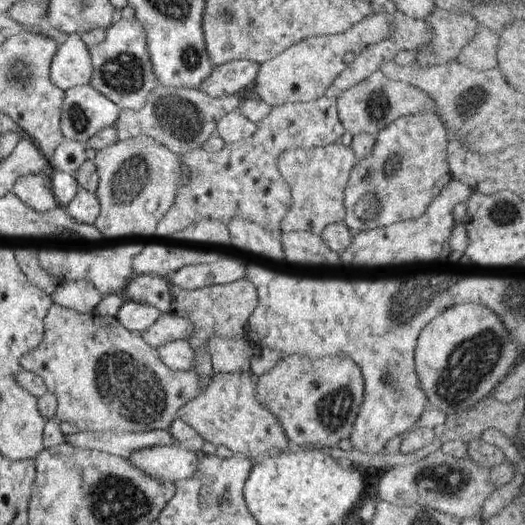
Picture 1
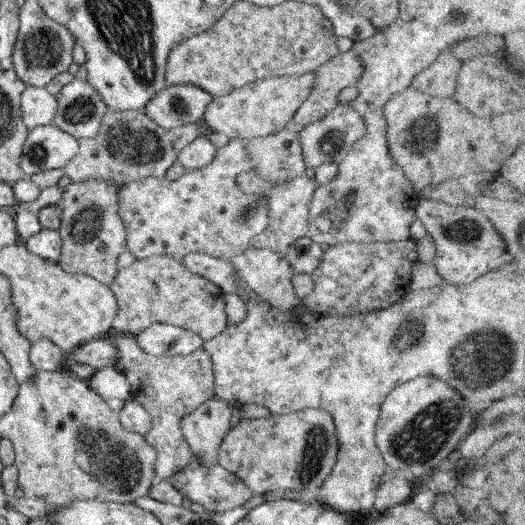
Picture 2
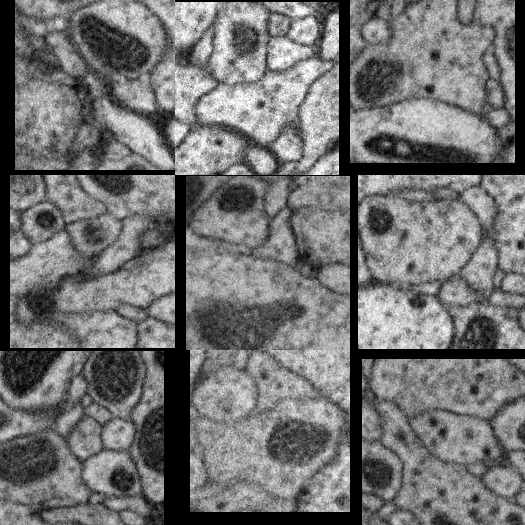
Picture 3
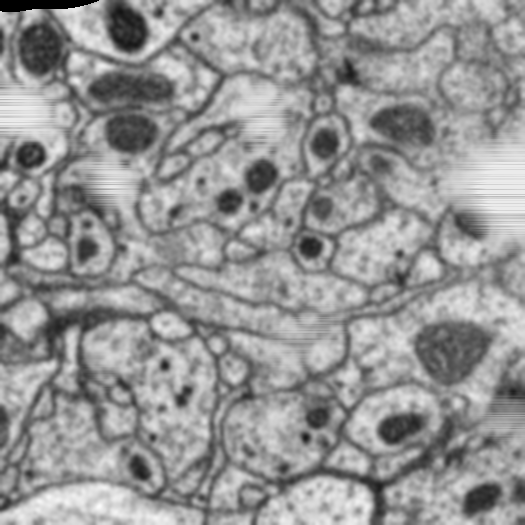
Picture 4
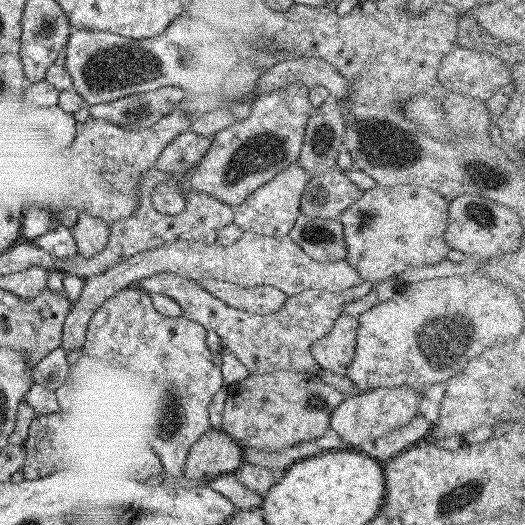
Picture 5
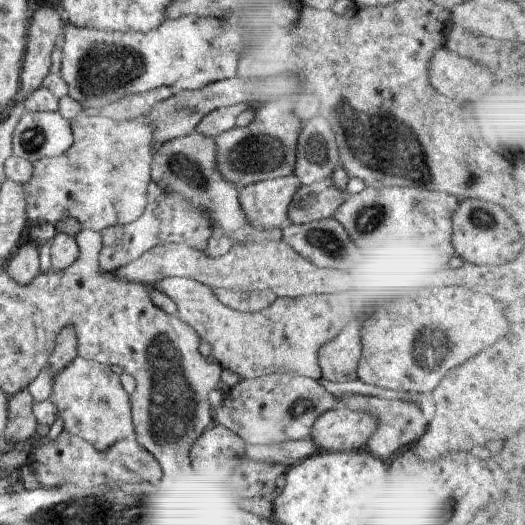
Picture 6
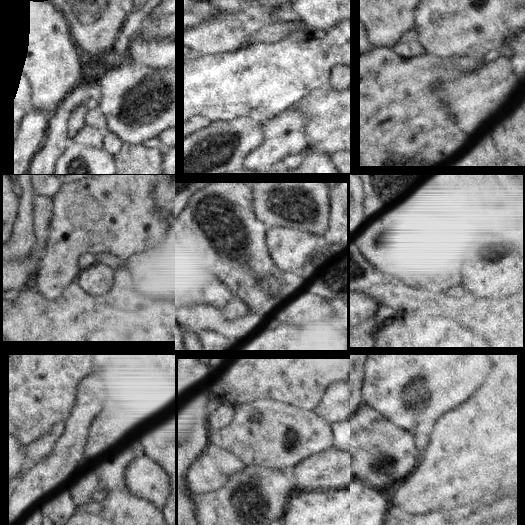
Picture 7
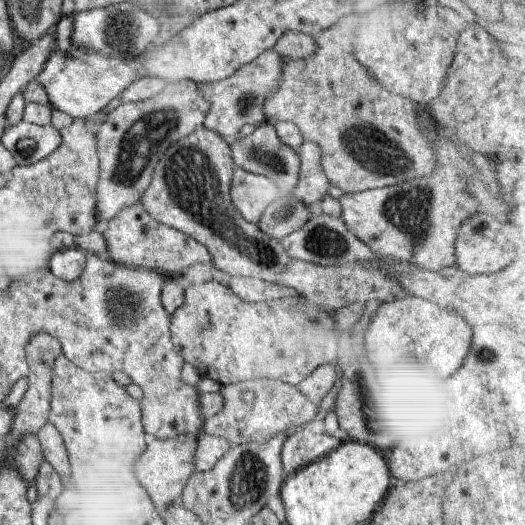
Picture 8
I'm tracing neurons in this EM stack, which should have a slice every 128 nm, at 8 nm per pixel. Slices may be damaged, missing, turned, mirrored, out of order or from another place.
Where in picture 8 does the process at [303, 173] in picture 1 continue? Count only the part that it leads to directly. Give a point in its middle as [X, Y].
[251, 194]

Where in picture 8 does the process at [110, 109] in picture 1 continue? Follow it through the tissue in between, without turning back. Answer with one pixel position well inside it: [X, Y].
[27, 143]

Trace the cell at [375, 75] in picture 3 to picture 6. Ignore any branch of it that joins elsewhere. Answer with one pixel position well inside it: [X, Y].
[70, 460]

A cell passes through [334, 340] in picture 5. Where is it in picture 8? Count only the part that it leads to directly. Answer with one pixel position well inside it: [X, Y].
[314, 389]

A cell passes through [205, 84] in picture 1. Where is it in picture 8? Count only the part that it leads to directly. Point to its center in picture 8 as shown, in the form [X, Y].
[80, 84]

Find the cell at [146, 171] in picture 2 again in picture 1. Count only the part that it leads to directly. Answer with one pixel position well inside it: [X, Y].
[180, 119]

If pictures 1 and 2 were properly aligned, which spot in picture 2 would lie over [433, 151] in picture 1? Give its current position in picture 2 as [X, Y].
[396, 173]

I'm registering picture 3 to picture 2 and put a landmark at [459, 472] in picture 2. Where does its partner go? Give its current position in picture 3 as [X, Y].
[62, 78]

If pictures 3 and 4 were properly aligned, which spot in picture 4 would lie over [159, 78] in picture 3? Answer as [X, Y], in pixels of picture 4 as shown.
[376, 452]

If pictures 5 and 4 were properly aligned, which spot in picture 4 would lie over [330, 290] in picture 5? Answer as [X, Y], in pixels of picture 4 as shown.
[325, 309]

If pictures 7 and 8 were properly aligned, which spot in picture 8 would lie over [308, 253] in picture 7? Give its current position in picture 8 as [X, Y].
[278, 201]

